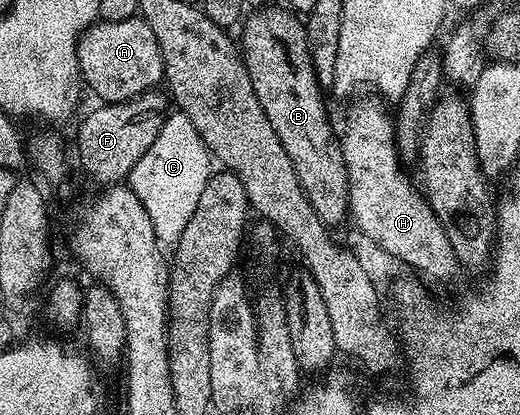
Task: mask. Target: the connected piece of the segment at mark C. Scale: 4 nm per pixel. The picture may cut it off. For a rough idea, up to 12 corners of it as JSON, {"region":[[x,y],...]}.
{"region":[[172,112],[131,168],[160,243],[181,239],[213,158]]}

